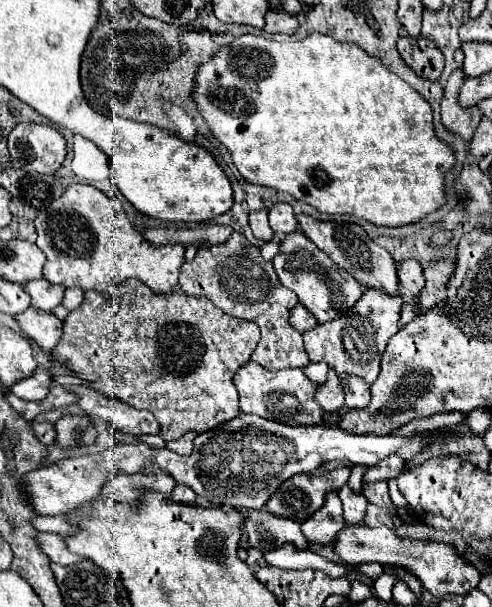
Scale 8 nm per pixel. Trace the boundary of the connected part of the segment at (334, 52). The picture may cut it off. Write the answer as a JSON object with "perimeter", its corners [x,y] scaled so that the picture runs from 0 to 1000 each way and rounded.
{"perimeter":[[[636,53],[616,66],[579,66],[579,69],[559,69],[535,59],[498,56],[478,63],[470,72],[449,76],[433,96],[425,96],[404,109],[388,161],[396,165],[413,198],[425,204],[429,221],[465,247],[474,270],[482,273],[490,290],[510,303],[530,303],[563,316],[583,316],[596,326],[640,339],[657,353],[713,353],[766,372],[839,369],[904,336],[900,293],[904,283],[917,280],[925,267],[925,254],[904,234],[888,231],[888,224],[880,221],[880,204],[876,204],[880,191],[872,168],[852,152],[843,152],[831,138],[823,138],[815,129],[791,119],[762,92],[742,89],[742,82],[734,82],[726,72],[685,69],[673,59],[648,53]]]}

